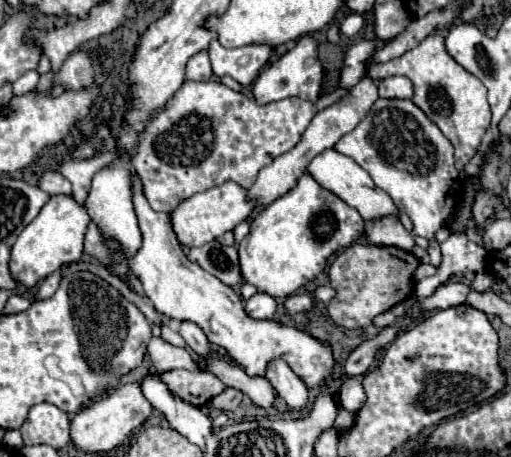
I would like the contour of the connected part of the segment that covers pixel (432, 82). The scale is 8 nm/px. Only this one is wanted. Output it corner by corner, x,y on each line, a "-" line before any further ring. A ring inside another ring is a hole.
430,35
420,45
410,49
398,59
380,65
368,65
372,79
386,79
392,75
404,75
414,85
414,105
420,107
432,123
452,141
456,149
456,169
462,171
470,157
476,153
482,135
490,125
490,107
486,101
484,83
460,67
446,51
442,35

